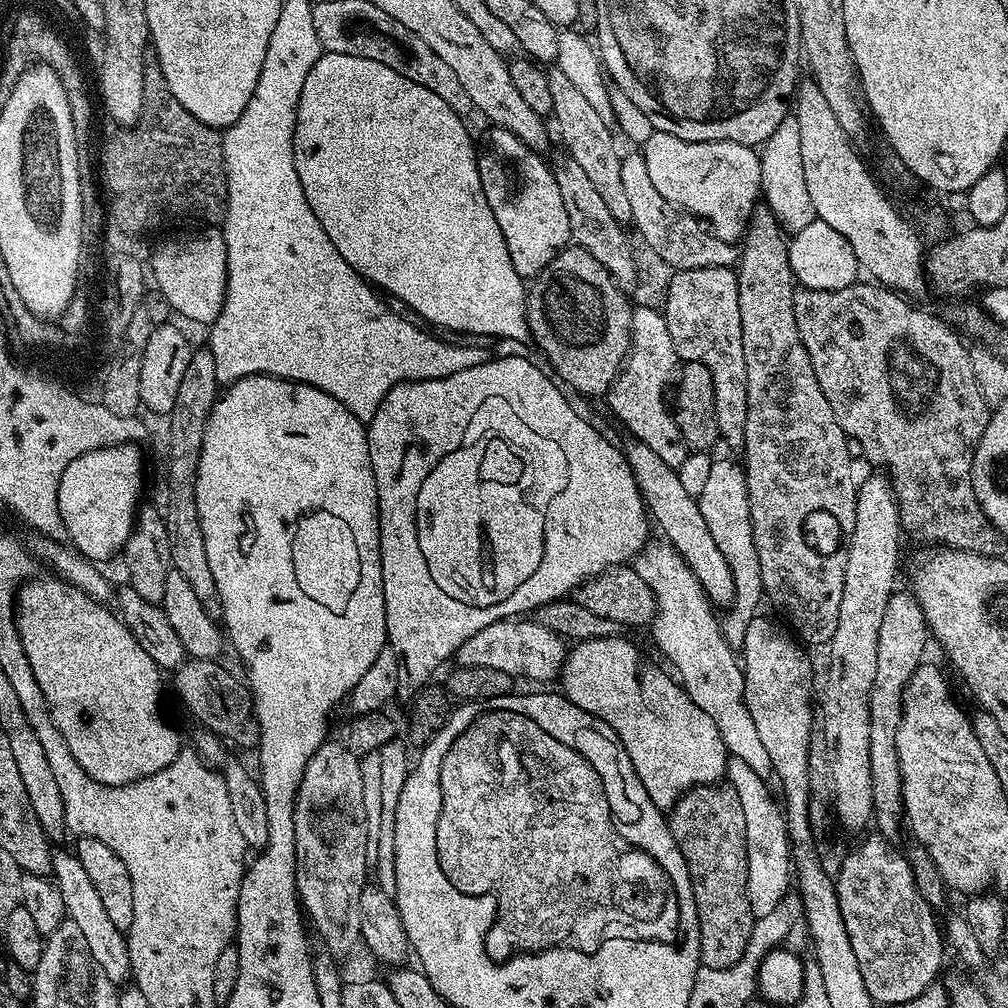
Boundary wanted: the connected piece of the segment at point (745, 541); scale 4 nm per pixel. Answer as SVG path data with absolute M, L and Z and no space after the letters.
M713 459L710 467L710 478L704 491L698 497L702 518L706 518L706 526L714 542L718 542L718 550L722 550L722 558L730 566L734 574L734 598L728 612L723 613L722 627L726 642L731 646L742 645L746 638L746 630L753 616L757 615L760 600L765 599L762 586L762 574L758 562L758 550L752 533L752 518L750 516L750 502L748 501L748 487L744 481L744 469L732 460Z

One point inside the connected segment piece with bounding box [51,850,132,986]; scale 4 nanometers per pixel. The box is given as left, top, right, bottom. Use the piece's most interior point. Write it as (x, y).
(82, 904)

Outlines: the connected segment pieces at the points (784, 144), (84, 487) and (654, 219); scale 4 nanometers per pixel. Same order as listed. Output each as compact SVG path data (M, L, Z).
M794 114L784 119L774 134L759 149L760 187L763 199L789 233L795 234L816 219L814 202L806 190L806 174L802 170L802 137L798 130L798 118Z
M135 443L115 444L112 448L95 448L70 462L60 479L58 500L63 531L68 532L71 547L93 562L108 560L119 553L130 538L136 513L141 507L140 495L144 492L144 460Z
M639 151L621 155L622 186L626 190L626 198L630 202L632 224L640 231L643 243L664 259L672 270L726 267L732 268L738 260L736 244L728 244L718 238L697 217L682 208L671 204L662 194L658 194L658 186L654 186L650 174L646 170L646 158Z

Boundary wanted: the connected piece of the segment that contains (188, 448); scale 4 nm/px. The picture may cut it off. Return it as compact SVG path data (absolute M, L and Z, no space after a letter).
M208 346L197 347L190 358L190 366L186 366L182 386L178 388L178 402L174 404L174 410L170 414L172 429L168 432L168 444L172 449L168 452L168 480L172 483L172 497L168 500L168 509L165 507L162 512L166 534L170 534L173 569L181 572L190 586L194 586L198 602L202 602L202 606L206 606L206 610L214 617L221 615L220 595L214 582L214 574L210 574L210 558L206 558L206 538L202 536L202 522L198 518L194 481L202 440L217 395L218 381L212 349Z

